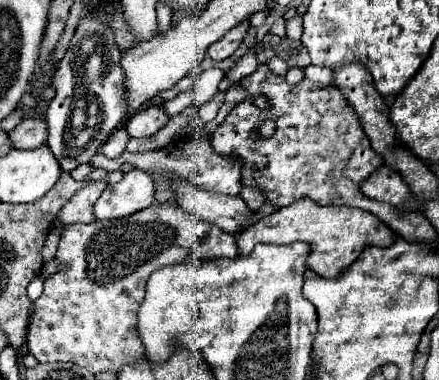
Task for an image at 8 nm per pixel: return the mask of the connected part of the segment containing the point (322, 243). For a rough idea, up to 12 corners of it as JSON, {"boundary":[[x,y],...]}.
{"boundary":[[315,201],[279,207],[237,245],[311,245],[309,269],[337,277],[395,233],[369,211]]}

